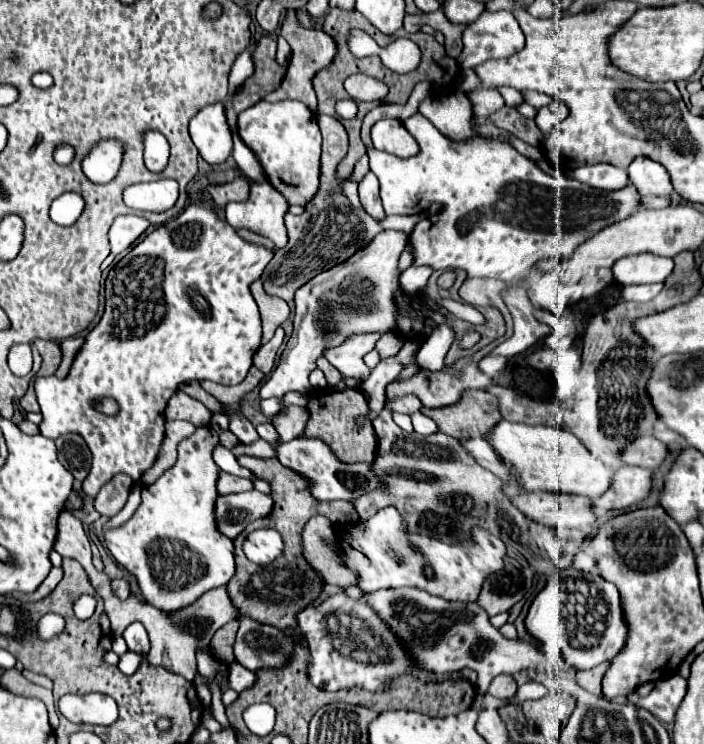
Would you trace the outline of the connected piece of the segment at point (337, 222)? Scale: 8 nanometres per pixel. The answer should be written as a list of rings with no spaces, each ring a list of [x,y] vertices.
[[[336,121],[336,139],[330,141],[330,147],[322,149],[320,161],[320,189],[318,195],[306,205],[304,213],[298,217],[286,217],[288,245],[284,249],[272,249],[274,257],[262,273],[264,289],[270,295],[278,295],[286,303],[294,303],[294,293],[322,269],[330,269],[338,261],[346,261],[354,251],[358,251],[370,237],[382,231],[382,227],[362,209],[354,209],[348,197],[342,195],[340,185],[344,181],[360,181],[366,171],[350,173],[346,179],[338,177],[338,165],[346,157],[346,131],[342,123]]]

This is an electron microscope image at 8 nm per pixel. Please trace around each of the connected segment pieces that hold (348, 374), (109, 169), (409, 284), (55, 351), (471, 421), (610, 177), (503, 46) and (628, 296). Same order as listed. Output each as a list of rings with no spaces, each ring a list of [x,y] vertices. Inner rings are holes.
[[[346,343],[340,345],[338,349],[330,349],[330,353],[326,353],[326,359],[346,377],[346,379],[356,379],[360,385],[368,379],[370,369],[368,365],[362,361],[362,357],[366,355],[366,347],[354,347],[354,349],[346,349]]]
[[[102,139],[82,159],[82,171],[94,183],[108,183],[116,177],[123,153],[124,144],[121,141]]]
[[[408,267],[400,277],[400,285],[402,289],[406,289],[408,295],[418,295],[428,285],[430,275],[432,269],[428,267]]]
[[[36,339],[34,345],[38,347],[38,351],[40,351],[42,359],[44,359],[38,375],[52,375],[58,369],[60,359],[62,359],[58,343],[56,341],[46,341],[46,339]]]
[[[476,389],[464,391],[454,405],[440,409],[422,407],[420,413],[434,419],[440,433],[456,439],[484,437],[502,419],[498,409],[494,409],[494,397]]]
[[[606,163],[576,167],[570,171],[570,177],[594,189],[606,189],[606,191],[624,189],[628,185],[628,173],[624,169],[614,169],[612,165]]]
[[[484,11],[474,23],[464,29],[464,51],[458,57],[458,65],[462,69],[474,69],[476,65],[488,59],[504,59],[524,49],[524,33],[510,11]]]
[[[662,283],[622,287],[622,299],[626,299],[626,301],[650,301],[660,293],[660,289],[662,289]]]

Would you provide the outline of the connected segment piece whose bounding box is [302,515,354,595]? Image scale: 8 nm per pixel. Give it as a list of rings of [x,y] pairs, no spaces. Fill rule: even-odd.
[[[314,515],[302,531],[302,555],[308,567],[324,579],[324,595],[332,595],[334,589],[354,585],[354,573],[342,569],[344,563],[338,557],[334,543],[334,525],[324,515]]]

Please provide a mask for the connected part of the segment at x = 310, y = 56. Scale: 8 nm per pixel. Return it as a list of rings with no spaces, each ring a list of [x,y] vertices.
[[[288,9],[286,15],[284,15],[284,21],[280,25],[280,35],[290,43],[292,47],[292,59],[290,59],[290,65],[288,65],[288,73],[282,81],[282,85],[274,91],[263,98],[265,101],[278,102],[280,99],[298,99],[310,107],[312,112],[315,113],[317,110],[318,101],[316,99],[316,93],[314,93],[314,85],[312,85],[312,79],[314,79],[314,73],[318,73],[320,69],[326,69],[338,49],[336,49],[336,41],[334,37],[330,37],[328,33],[324,33],[322,29],[312,29],[312,27],[304,27],[298,17],[296,17],[296,11],[294,9]]]

